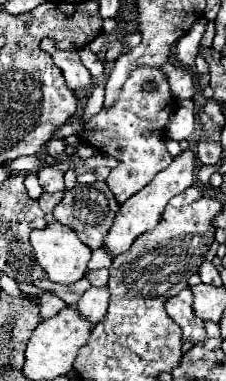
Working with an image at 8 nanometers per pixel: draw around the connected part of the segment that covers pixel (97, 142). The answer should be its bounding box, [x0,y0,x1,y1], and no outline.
[55,66,175,202]

